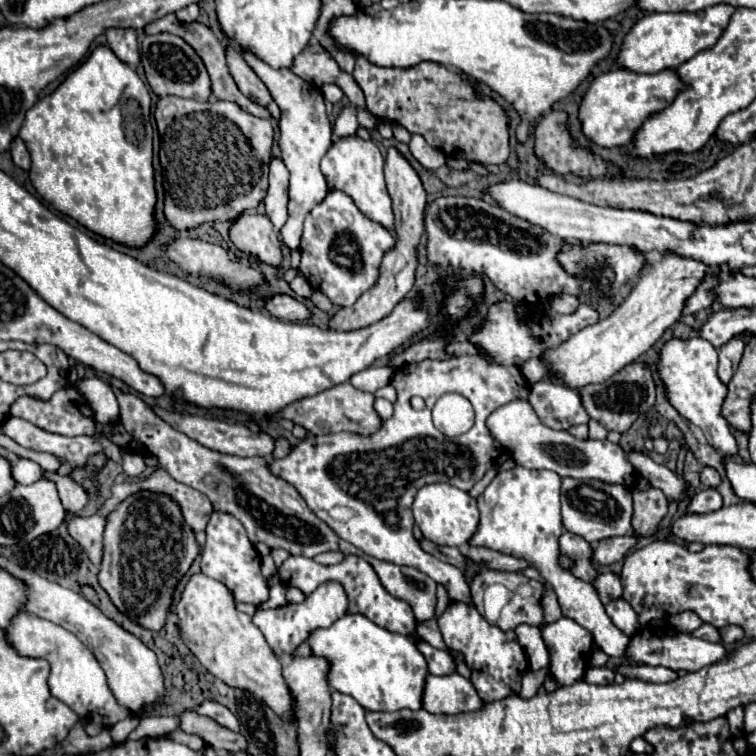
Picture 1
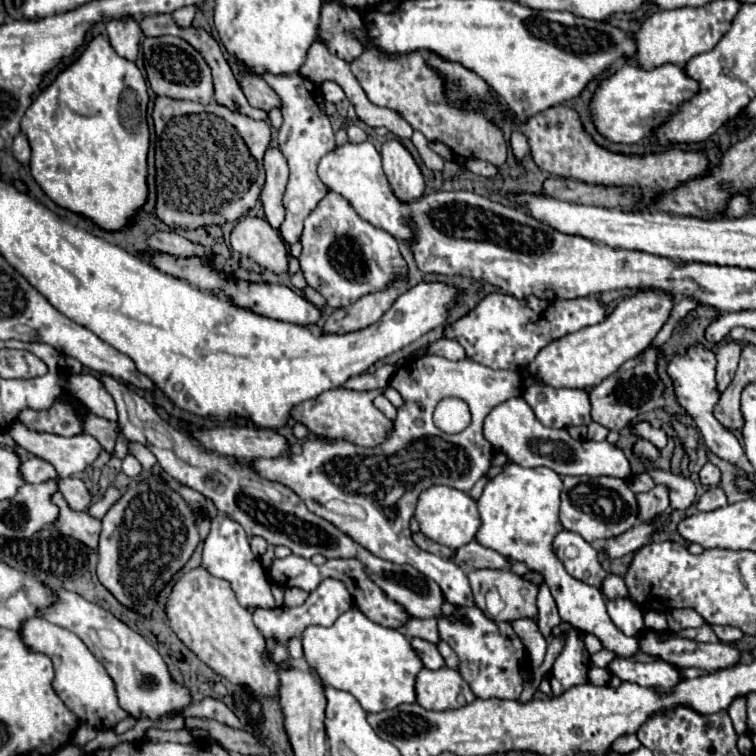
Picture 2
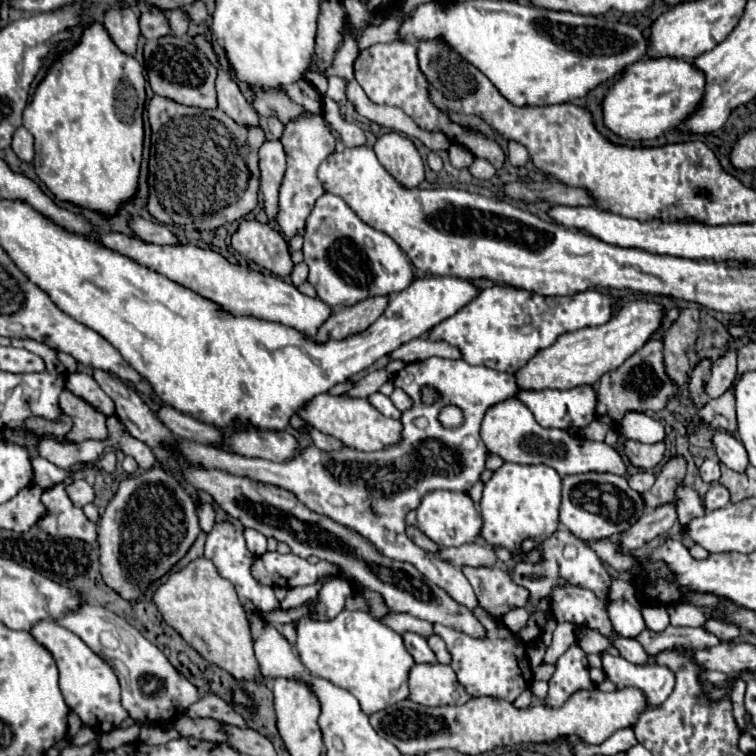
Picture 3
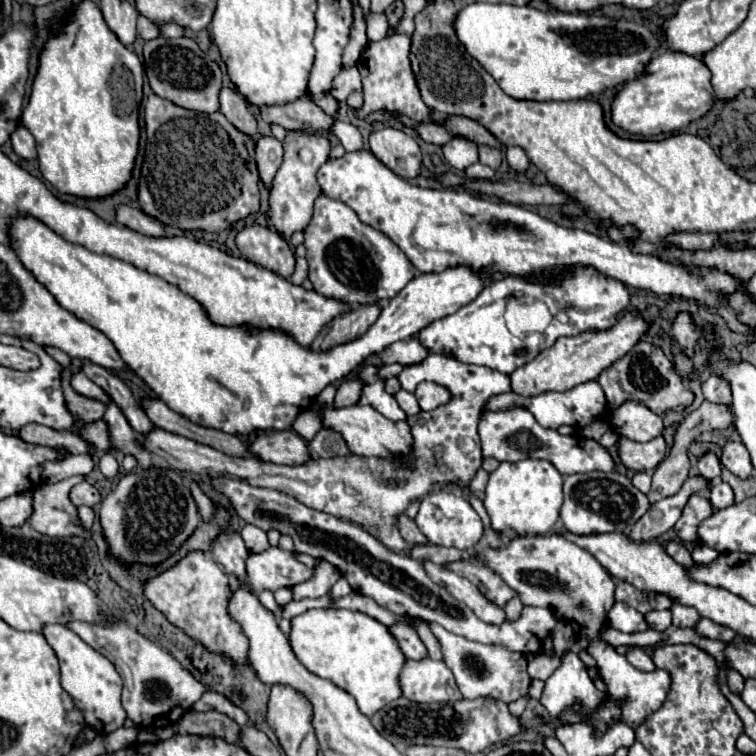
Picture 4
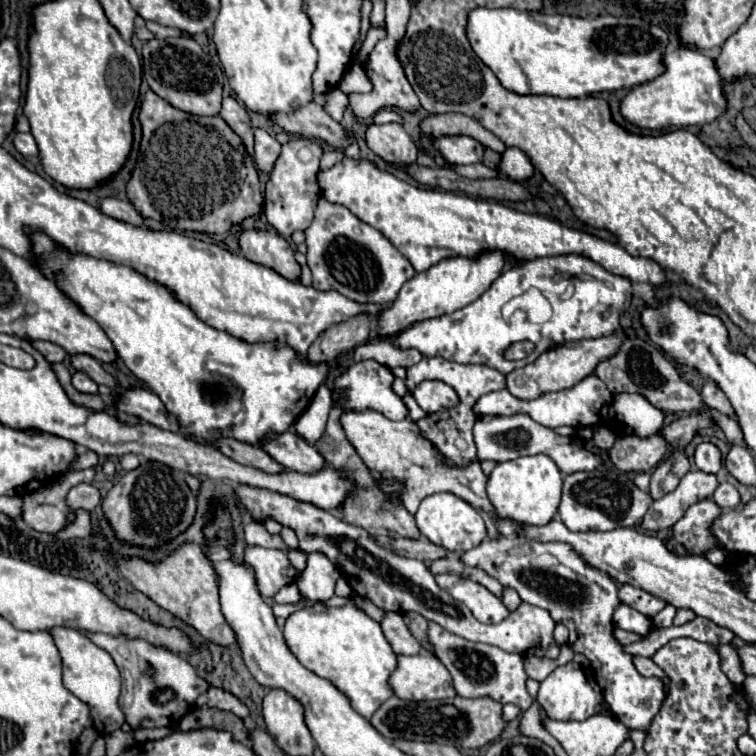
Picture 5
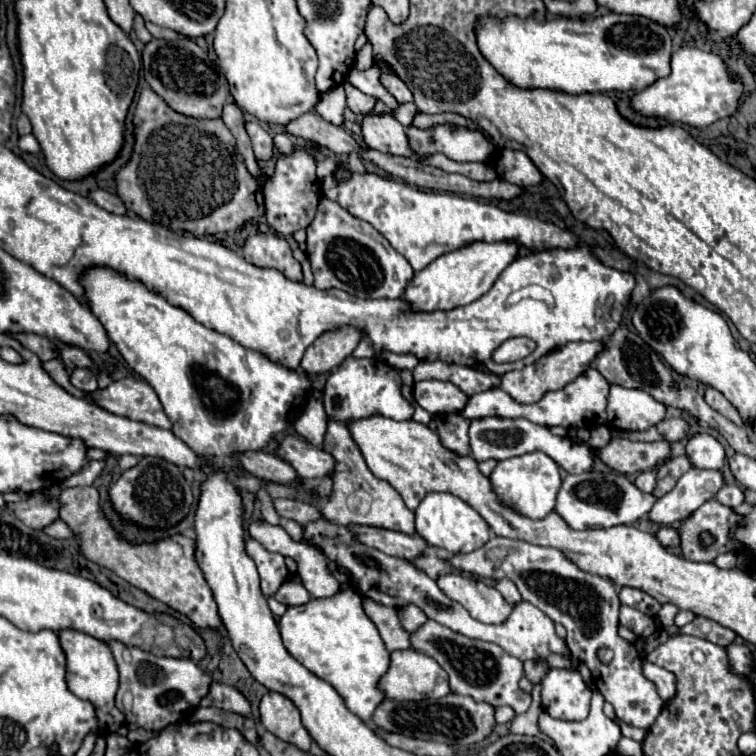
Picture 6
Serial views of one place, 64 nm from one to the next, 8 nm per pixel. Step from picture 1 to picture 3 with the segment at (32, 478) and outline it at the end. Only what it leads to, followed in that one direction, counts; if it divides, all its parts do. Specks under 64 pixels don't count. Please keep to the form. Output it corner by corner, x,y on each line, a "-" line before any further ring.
42,456
34,458
34,460
32,460
32,466
34,466
34,472
36,472
34,482
36,482
38,486
42,486
42,488
50,488
52,484
62,482
64,478
74,476
74,472
64,470
64,468
58,468
56,464
48,462
48,460
46,460
46,458
42,458

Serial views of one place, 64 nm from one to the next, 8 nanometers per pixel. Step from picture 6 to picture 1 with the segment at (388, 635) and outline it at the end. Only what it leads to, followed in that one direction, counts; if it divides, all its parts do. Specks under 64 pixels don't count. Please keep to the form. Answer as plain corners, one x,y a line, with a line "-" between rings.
418,640
416,648
422,652
422,656
428,662
428,672
436,674
436,676
444,676
444,674
452,674
454,672
454,660
450,654
446,654
444,650
432,648
428,642

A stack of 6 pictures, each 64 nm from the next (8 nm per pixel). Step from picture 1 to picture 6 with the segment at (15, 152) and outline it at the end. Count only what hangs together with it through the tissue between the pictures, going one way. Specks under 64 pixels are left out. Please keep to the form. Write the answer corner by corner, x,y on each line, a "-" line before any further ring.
34,134
20,136
20,140
18,140
18,146
20,146
20,150
24,150
24,152
32,152
32,154
40,152
40,144
38,144
38,140
34,138

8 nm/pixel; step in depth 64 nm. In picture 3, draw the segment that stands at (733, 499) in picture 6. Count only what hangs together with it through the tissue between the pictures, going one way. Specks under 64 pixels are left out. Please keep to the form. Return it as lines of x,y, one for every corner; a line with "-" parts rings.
714,482
714,486
710,486
706,498
704,498
704,506
706,510
718,510
718,508
724,508
730,504
730,492
726,486

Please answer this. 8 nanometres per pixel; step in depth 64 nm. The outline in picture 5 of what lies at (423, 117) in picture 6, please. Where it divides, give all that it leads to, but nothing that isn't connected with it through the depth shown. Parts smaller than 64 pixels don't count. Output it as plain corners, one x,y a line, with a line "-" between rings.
448,112
448,114
429,116
421,121
420,129
422,132
426,132
426,134
432,134
432,136
466,134
466,136
472,136
478,142
482,142
486,148
496,150
498,154
502,154
506,150
506,146
490,130
480,126
478,120
474,120
470,116
464,116
464,114

